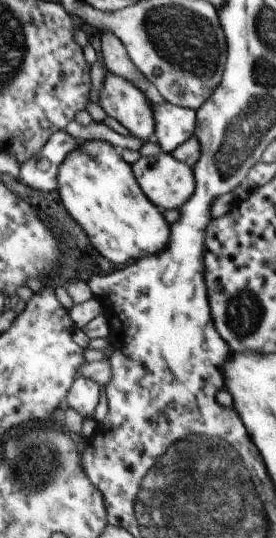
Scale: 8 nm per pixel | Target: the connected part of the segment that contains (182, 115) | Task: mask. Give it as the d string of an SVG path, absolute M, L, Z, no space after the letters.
M171 103L154 106L155 132L153 138L163 153L172 153L195 134L196 111L178 107Z

